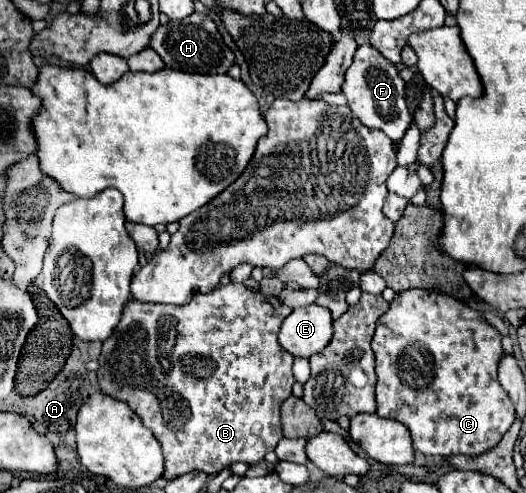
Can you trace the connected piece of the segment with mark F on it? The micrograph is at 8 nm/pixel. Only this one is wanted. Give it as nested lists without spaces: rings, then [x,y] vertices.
[[[370,43],[358,47],[354,61],[346,71],[340,93],[346,97],[348,107],[352,109],[356,119],[360,119],[370,129],[384,131],[392,141],[400,141],[412,123],[412,115],[404,99],[404,81],[398,75],[398,69]]]

